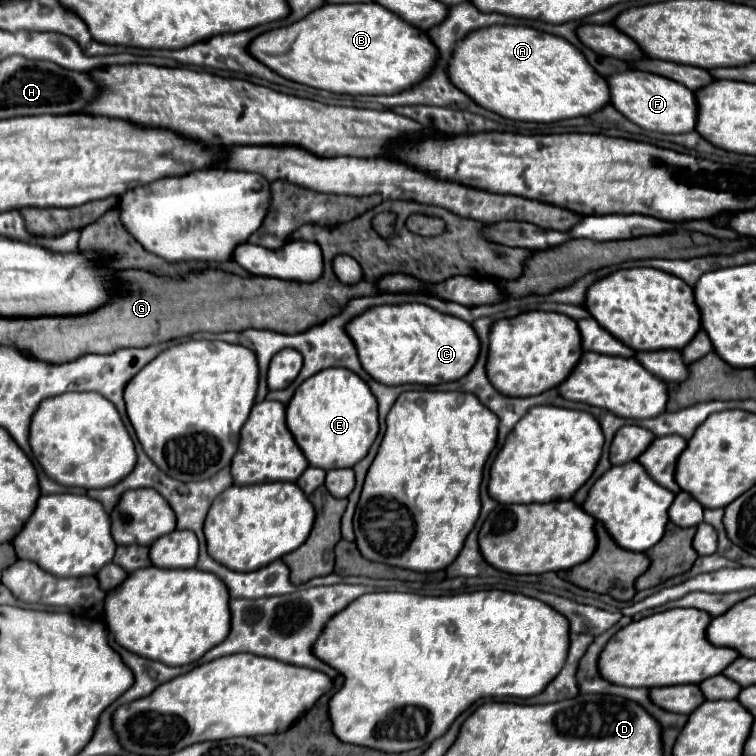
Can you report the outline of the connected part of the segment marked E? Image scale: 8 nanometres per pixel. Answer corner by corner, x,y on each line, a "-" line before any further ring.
326,368
300,384
286,406
286,424
312,466
322,470
352,468
368,454
380,430
378,402
368,384
354,372

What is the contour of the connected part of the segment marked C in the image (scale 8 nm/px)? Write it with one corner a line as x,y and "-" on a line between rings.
418,302
402,306
372,306
352,318
346,332
354,340
362,368
386,386
430,386
458,380
474,366
480,350
480,340
468,322

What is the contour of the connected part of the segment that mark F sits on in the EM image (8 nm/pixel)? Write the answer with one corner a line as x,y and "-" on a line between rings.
642,70
612,74
608,78
608,84
612,92
612,106
640,128
662,134
686,134
694,130
698,120
698,102
696,94
684,84

